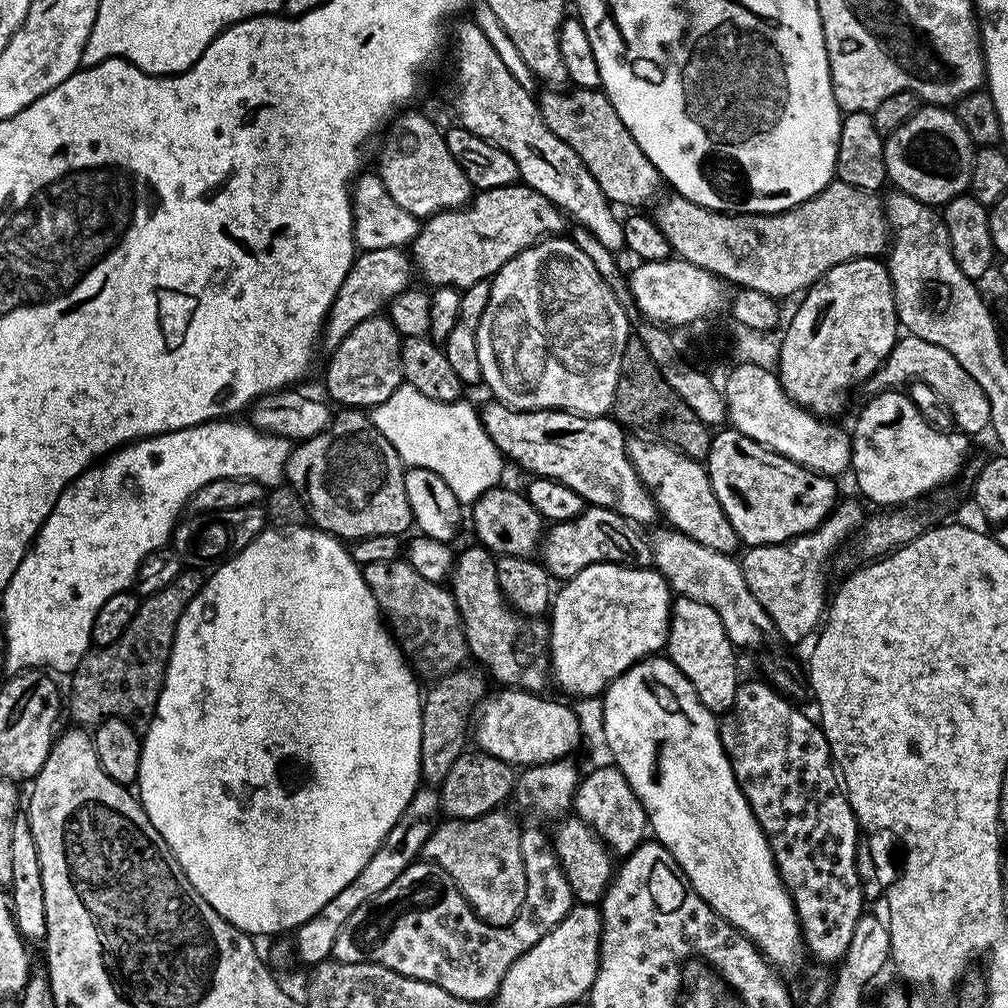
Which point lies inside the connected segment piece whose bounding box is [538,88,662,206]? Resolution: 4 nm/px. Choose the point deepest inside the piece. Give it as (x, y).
(586, 120)

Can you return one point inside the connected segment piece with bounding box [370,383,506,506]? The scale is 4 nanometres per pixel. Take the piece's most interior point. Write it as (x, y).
(448, 437)

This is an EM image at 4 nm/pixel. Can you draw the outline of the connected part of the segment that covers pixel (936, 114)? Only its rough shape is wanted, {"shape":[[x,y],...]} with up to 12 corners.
{"shape":[[922,106],[884,142],[888,180],[933,206],[969,191],[955,111]]}

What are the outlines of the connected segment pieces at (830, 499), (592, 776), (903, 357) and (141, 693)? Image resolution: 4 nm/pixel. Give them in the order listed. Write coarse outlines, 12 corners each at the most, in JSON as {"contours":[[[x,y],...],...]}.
{"contours":[[[727,431],[706,467],[741,545],[819,528],[837,481]],[[615,766],[576,788],[574,812],[617,857],[645,843],[648,814]],[[901,335],[864,381],[875,394],[920,380],[959,431],[991,425],[990,402],[958,358]],[[182,570],[70,676],[76,726],[146,726],[206,579]]]}

